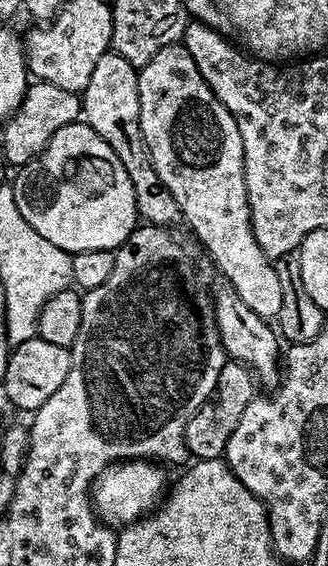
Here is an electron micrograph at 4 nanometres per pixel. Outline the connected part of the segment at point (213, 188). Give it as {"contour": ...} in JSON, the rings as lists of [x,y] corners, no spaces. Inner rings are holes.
{"contour":[[[181,42],[168,45],[148,61],[138,71],[138,92],[140,93],[140,129],[146,142],[146,152],[158,174],[158,181],[176,197],[182,210],[185,226],[194,230],[196,238],[202,242],[204,250],[210,254],[212,262],[225,282],[236,289],[240,301],[252,309],[262,319],[277,320],[280,313],[280,277],[276,277],[274,264],[262,252],[250,224],[248,193],[244,185],[244,145],[240,129],[224,109],[224,105],[214,96],[212,89],[204,81],[192,53]]]}

